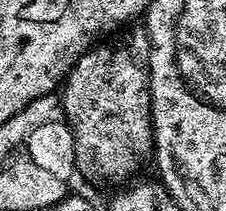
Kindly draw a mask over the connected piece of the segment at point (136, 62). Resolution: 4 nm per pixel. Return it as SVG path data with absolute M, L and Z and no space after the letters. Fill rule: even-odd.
M132 29L87 50L62 83L62 105L72 129L76 168L79 177L92 182L124 184L135 179L136 169L154 150L152 93L148 90L148 31Z

